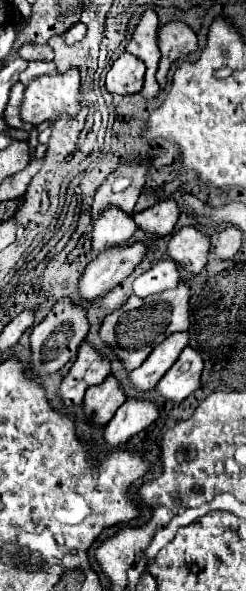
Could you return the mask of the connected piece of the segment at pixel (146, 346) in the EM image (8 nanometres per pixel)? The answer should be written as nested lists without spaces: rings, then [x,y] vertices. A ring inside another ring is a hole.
[[[180,281],[176,289],[148,295],[144,299],[130,295],[130,299],[118,311],[110,313],[104,319],[104,325],[100,329],[100,337],[112,345],[114,353],[124,361],[126,369],[134,371],[136,367],[140,367],[148,359],[152,349],[158,343],[162,343],[162,339],[166,339],[178,331],[188,331],[188,327],[190,327],[188,299],[190,299],[190,289],[184,285],[184,281]]]

